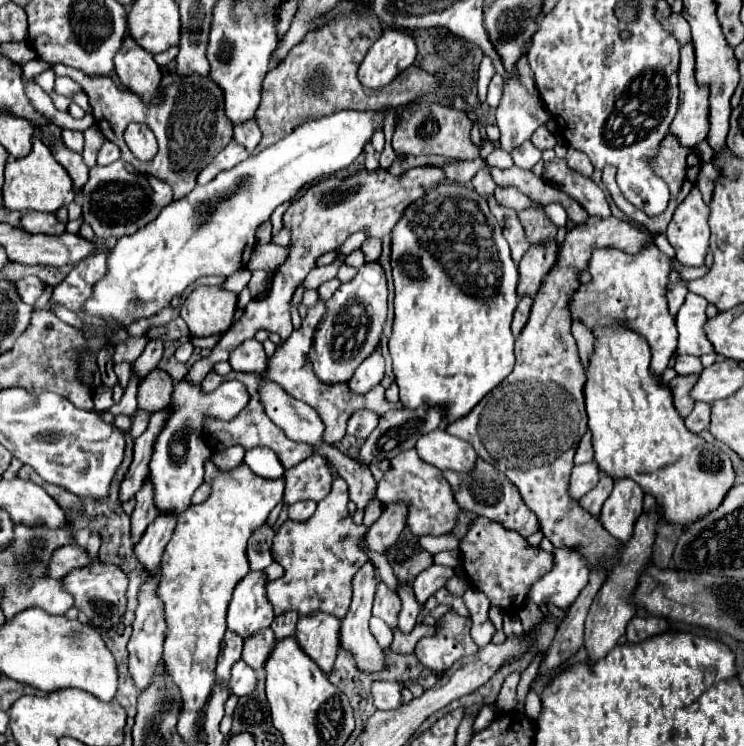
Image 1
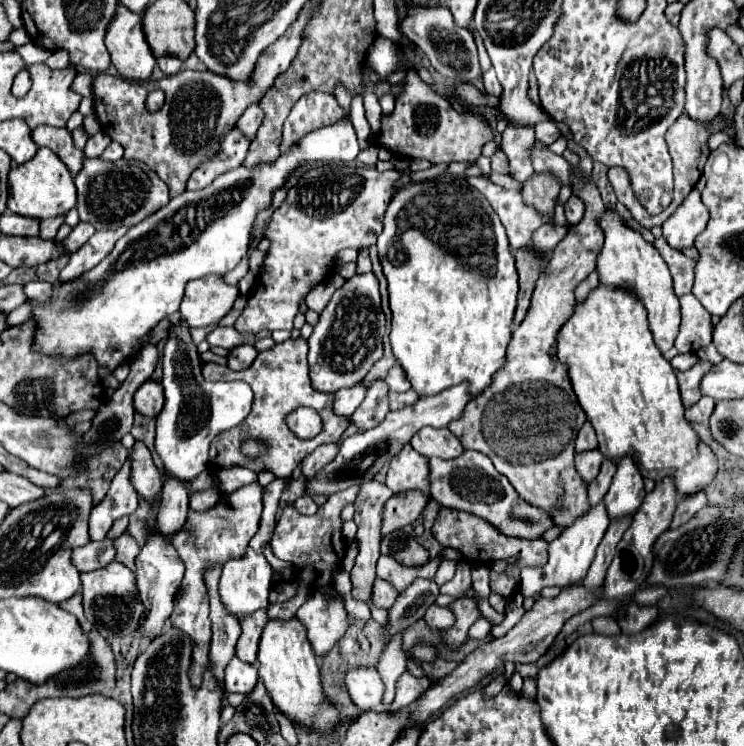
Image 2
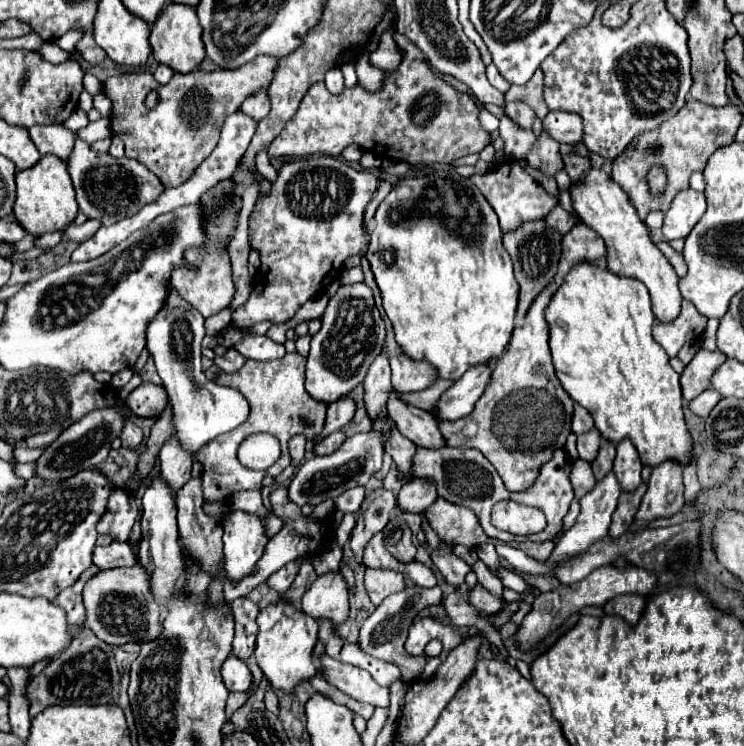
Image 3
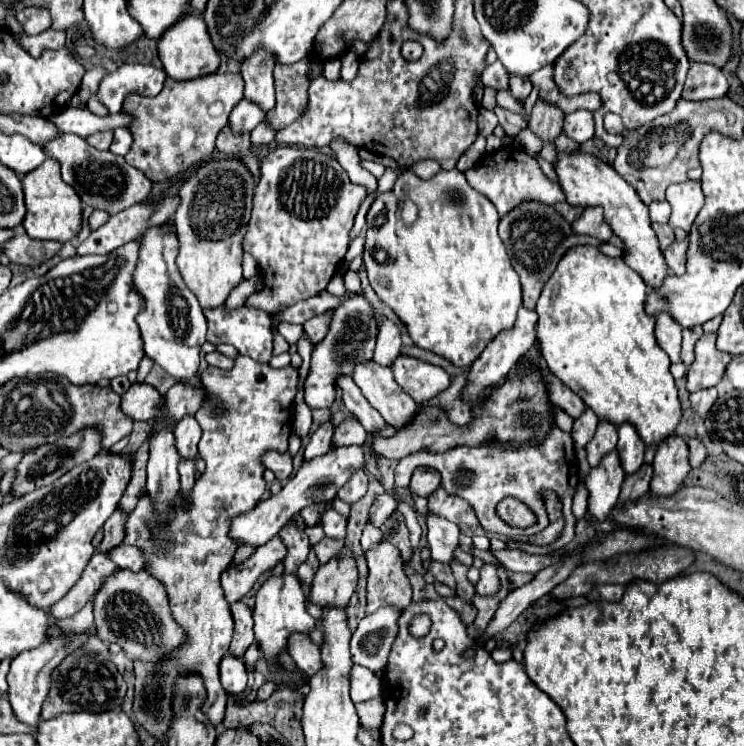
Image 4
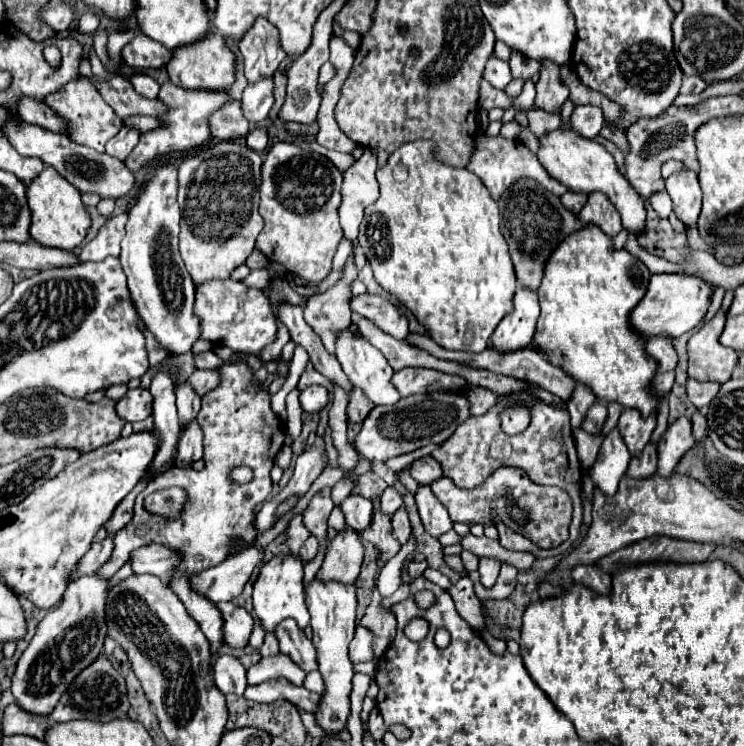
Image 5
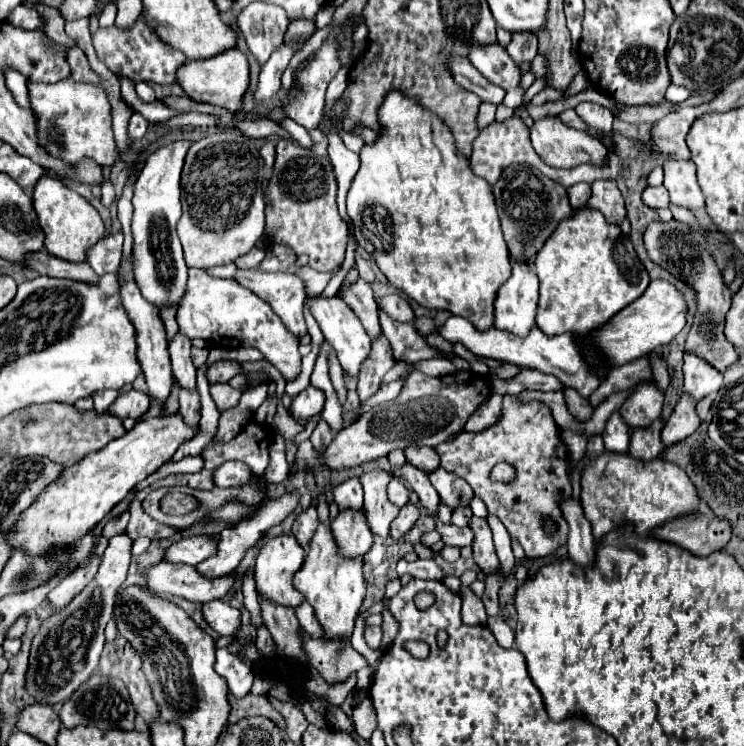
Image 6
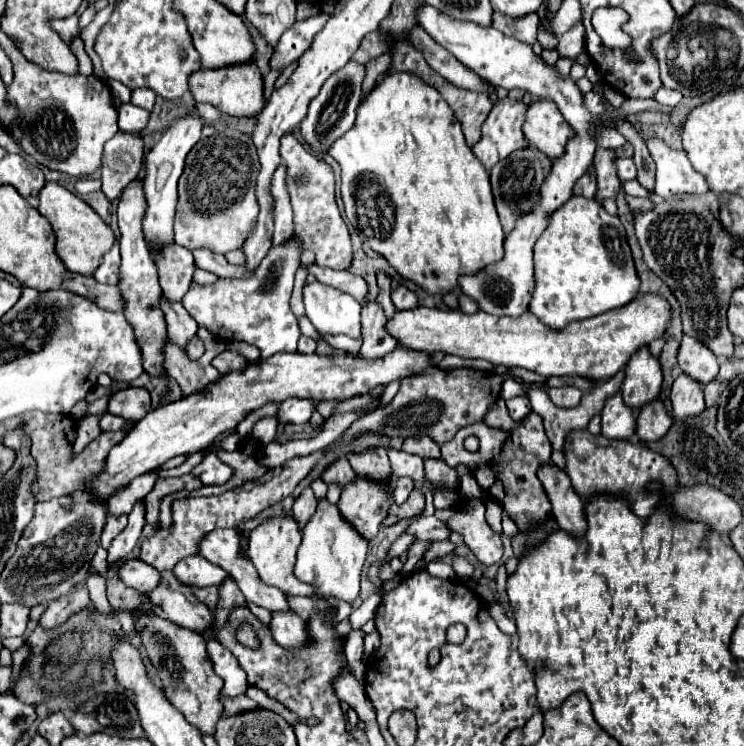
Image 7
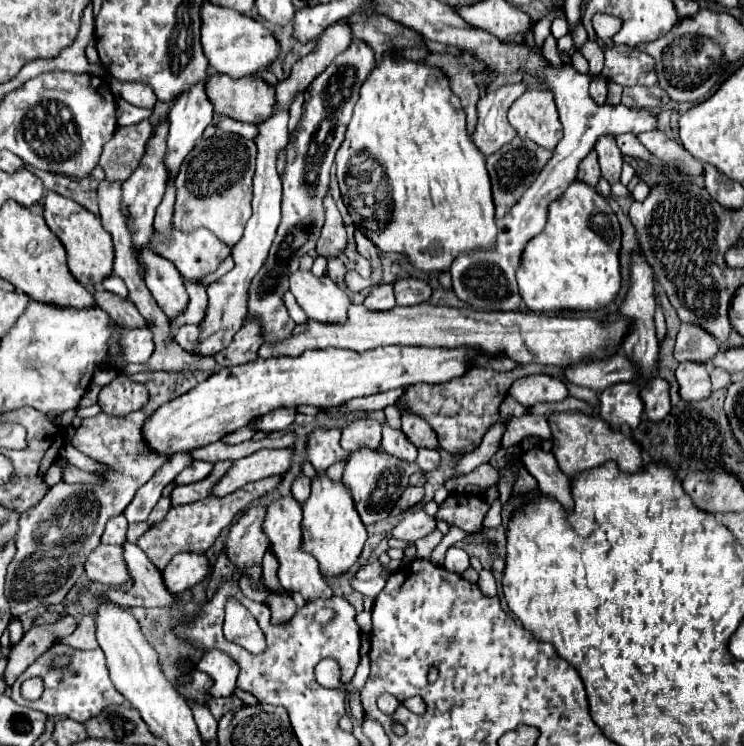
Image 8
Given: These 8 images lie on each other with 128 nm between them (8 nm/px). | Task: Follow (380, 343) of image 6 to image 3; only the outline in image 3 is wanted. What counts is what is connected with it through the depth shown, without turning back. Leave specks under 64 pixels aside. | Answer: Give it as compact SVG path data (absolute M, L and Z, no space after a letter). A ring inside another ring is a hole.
M334 432L332 436L328 436L326 440L322 440L320 444L314 446L314 454L318 454L318 456L332 454L332 452L342 444L342 440L346 440L346 434L342 434L342 432Z

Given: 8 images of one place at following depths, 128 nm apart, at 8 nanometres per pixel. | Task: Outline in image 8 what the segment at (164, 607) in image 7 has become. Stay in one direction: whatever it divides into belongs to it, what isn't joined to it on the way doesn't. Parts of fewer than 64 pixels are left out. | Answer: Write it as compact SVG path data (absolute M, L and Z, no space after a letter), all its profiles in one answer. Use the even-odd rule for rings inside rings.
M130 542L122 544L122 556L132 576L132 588L111 589L106 598L124 608L160 608L174 604L174 596L164 588L160 570L144 556L144 552Z

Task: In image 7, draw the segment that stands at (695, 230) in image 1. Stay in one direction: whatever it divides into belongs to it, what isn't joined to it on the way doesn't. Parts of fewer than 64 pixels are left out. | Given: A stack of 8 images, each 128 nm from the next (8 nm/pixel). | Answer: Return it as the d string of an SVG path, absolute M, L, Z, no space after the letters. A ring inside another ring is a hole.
M660 138L646 140L648 152L656 162L656 188L654 192L662 198L672 194L706 194L706 178L694 170L684 150L666 146Z

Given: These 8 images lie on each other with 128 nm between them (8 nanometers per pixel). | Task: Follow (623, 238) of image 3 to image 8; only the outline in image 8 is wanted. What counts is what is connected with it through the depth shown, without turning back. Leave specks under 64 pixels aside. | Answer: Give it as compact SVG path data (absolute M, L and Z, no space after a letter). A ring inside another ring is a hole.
M526 90L508 112L514 130L546 150L554 150L562 140L562 124L550 90Z

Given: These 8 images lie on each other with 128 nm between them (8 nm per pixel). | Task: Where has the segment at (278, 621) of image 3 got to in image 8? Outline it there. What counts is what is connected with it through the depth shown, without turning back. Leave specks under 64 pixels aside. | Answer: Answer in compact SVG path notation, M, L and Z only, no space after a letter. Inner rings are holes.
M282 496L276 502L272 502L268 506L268 514L264 520L264 532L270 538L270 548L276 554L280 568L278 568L278 580L282 584L284 590L290 592L300 592L308 602L318 600L318 598L330 598L332 596L332 588L324 582L324 578L320 576L318 570L318 562L314 560L314 556L310 556L308 552L302 550L302 506L294 496Z

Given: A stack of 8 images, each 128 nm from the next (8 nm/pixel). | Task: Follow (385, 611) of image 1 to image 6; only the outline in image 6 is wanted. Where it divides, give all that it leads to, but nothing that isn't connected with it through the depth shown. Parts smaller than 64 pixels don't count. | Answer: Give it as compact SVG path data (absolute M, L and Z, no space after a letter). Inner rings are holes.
M370 470L360 476L364 488L364 508L366 518L376 536L388 538L390 536L390 522L398 516L398 506L390 504L386 496L386 486L390 484L392 474L386 470ZM366 628L364 630L364 640L372 650L380 650L380 640L382 640L382 628Z

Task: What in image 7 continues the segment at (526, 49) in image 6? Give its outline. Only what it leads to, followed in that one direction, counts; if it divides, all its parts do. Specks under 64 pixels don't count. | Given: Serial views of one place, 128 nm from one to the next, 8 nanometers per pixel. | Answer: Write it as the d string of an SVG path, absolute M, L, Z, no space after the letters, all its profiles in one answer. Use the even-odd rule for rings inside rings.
M498 12L492 14L494 20L494 28L498 28L500 32L514 36L526 44L534 44L536 40L536 24L538 24L538 16L530 14L530 16L522 16L522 20L506 20L506 16L498 16Z

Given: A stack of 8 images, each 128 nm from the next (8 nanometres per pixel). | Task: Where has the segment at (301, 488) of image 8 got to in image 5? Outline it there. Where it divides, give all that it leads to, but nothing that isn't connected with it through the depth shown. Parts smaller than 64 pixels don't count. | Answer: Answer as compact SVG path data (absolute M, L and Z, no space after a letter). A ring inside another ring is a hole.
M310 536L300 548L300 558L304 562L308 562L308 560L312 560L316 556L316 550L318 550L318 540L316 540L316 536Z

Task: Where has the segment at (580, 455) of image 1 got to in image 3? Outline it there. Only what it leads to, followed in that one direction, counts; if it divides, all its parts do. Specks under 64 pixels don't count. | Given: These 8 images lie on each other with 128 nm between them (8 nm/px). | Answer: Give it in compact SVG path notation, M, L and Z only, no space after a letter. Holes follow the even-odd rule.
M574 404L572 430L574 430L576 434L582 434L582 432L588 432L590 428L594 428L594 420L592 420L592 416L590 416L580 404Z

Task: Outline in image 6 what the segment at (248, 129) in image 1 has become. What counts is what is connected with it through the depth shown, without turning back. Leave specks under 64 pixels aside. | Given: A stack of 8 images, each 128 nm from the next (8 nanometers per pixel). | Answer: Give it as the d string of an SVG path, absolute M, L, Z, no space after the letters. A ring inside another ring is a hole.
M248 4L238 16L238 28L244 34L252 54L264 66L274 48L278 48L284 40L286 28L290 20L284 8L274 4Z

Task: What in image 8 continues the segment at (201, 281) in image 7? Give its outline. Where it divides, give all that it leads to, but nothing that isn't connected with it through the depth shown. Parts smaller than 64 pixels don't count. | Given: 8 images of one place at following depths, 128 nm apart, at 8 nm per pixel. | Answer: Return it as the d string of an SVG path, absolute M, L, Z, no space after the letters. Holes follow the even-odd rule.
M186 280L184 284L186 284L190 300L188 300L186 310L180 316L176 316L176 320L170 320L172 330L178 330L182 326L180 320L186 320L186 324L192 324L192 322L198 324L202 320L202 316L204 316L204 310L206 310L206 288L194 284L192 280Z

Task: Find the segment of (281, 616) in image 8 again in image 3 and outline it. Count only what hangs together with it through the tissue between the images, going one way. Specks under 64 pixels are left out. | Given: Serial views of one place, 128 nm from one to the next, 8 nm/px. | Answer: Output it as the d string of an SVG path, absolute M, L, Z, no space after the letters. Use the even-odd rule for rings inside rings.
M434 586L434 588L406 588L398 594L392 594L388 596L368 618L366 622L362 624L360 628L360 636L358 636L358 646L362 652L378 658L378 660L384 660L384 662L390 662L390 664L396 664L402 672L402 680L412 684L418 674L422 672L426 660L424 658L416 658L416 656L408 656L404 652L404 640L408 636L408 626L414 622L416 614L430 606L430 604L438 604L442 600L442 590L440 586Z

